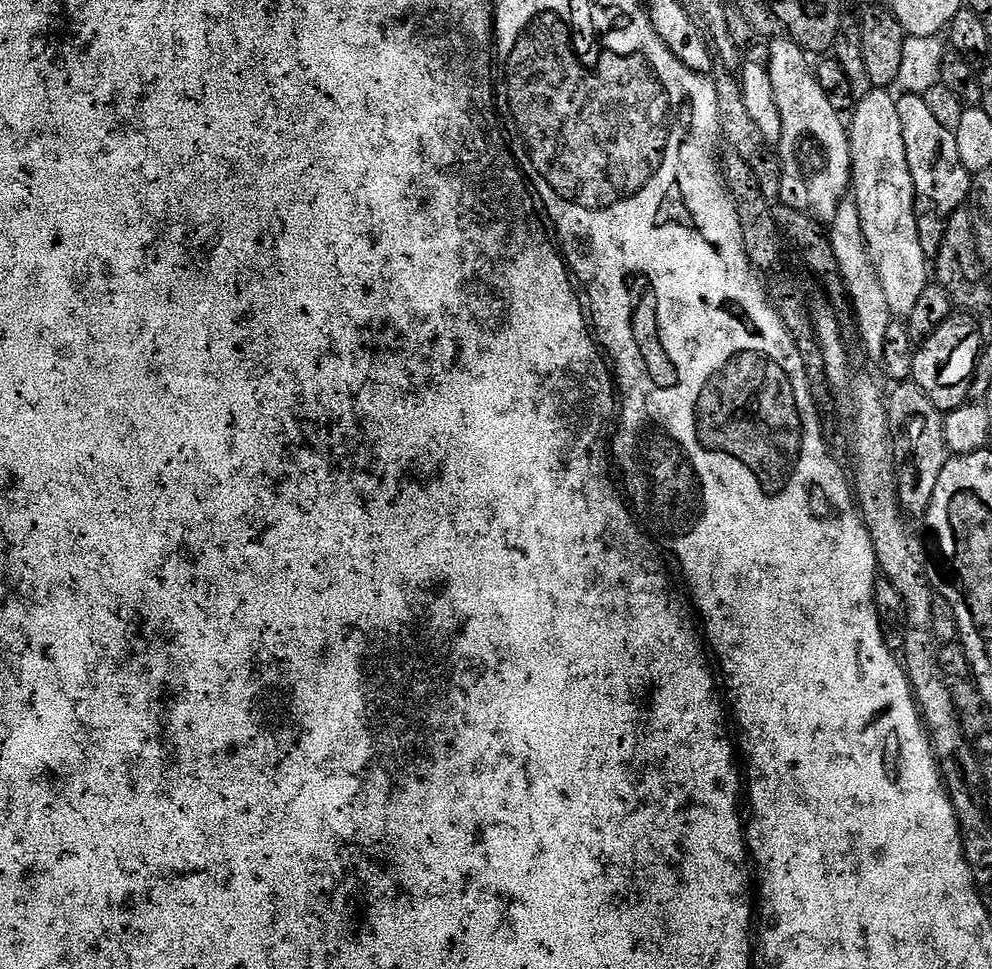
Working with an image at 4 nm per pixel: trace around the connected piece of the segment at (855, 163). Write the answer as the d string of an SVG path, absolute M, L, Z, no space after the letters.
M871 89L863 99L855 103L855 110L852 116L852 120L849 119L848 122L848 145L850 146L851 152L851 170L852 170L852 183L850 185L852 191L852 202L857 208L859 214L859 223L861 225L861 232L863 232L863 238L866 246L866 254L869 256L869 262L876 272L876 276L882 286L882 292L886 297L886 303L888 303L888 308L892 313L893 317L896 318L906 318L912 310L914 310L914 305L920 299L922 292L927 288L930 282L930 270L926 268L926 263L928 263L928 257L922 250L921 242L918 240L917 232L917 220L916 220L916 195L913 194L913 179L909 174L909 163L906 162L906 152L905 152L905 140L902 138L902 128L901 122L898 117L898 110L896 106L896 100L894 96L889 95L890 92L885 89Z

